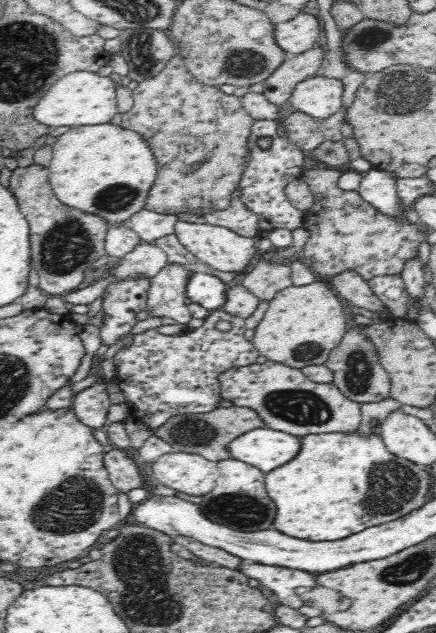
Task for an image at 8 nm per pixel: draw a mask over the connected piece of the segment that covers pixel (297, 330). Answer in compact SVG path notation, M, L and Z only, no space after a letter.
M311 283L295 288L291 285L269 301L267 312L252 339L256 350L268 360L302 368L321 365L335 349L352 326L349 311L335 297L334 291L323 283Z

